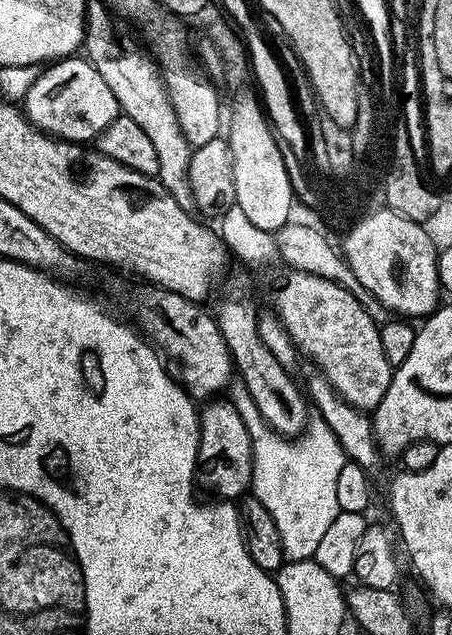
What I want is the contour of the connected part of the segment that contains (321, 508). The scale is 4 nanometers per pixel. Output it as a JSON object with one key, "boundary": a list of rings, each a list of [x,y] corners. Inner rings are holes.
{"boundary":[[[243,383],[233,384],[231,389],[232,406],[240,410],[242,423],[246,423],[246,431],[250,431],[250,443],[252,444],[251,496],[256,497],[258,503],[262,503],[262,507],[266,507],[266,511],[270,511],[270,519],[274,519],[275,525],[278,526],[278,535],[282,539],[282,551],[288,561],[315,558],[319,541],[323,539],[330,523],[334,523],[334,519],[341,512],[338,507],[337,484],[338,475],[346,460],[344,448],[338,443],[334,431],[330,431],[327,423],[319,419],[309,420],[303,434],[295,439],[276,433],[254,407],[254,399],[250,399],[250,391],[246,391]]]}

